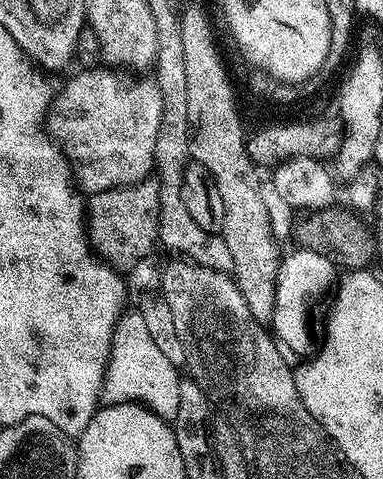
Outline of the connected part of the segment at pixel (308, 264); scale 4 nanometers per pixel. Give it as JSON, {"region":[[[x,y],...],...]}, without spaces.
{"region":[[[297,247],[290,254],[285,253],[281,257],[279,270],[275,276],[275,300],[274,312],[270,326],[275,339],[287,350],[287,348],[307,357],[314,348],[310,334],[310,308],[328,290],[333,287],[336,280],[336,267],[328,257],[310,252],[304,247]]]}

